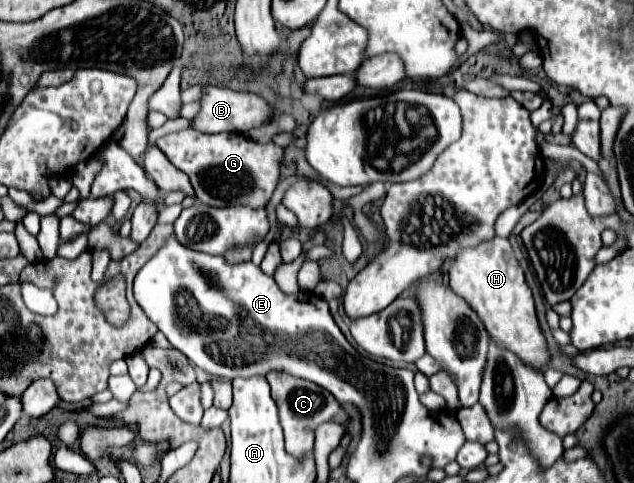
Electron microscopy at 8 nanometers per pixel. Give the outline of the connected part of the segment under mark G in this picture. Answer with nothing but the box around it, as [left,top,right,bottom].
[157,128,283,208]

